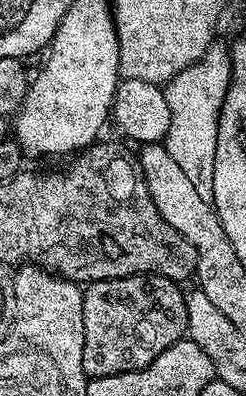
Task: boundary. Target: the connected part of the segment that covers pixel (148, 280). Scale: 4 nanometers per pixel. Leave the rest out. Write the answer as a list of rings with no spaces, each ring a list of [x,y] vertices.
[[[141,273],[107,281],[91,281],[82,294],[84,307],[84,371],[87,378],[144,369],[186,333],[186,293],[177,281]]]

